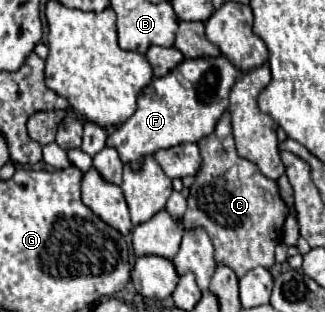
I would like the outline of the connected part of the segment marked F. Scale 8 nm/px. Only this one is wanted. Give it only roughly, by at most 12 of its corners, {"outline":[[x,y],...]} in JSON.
{"outline":[[226,55],[154,77],[106,145],[138,163],[198,143],[228,107]]}

